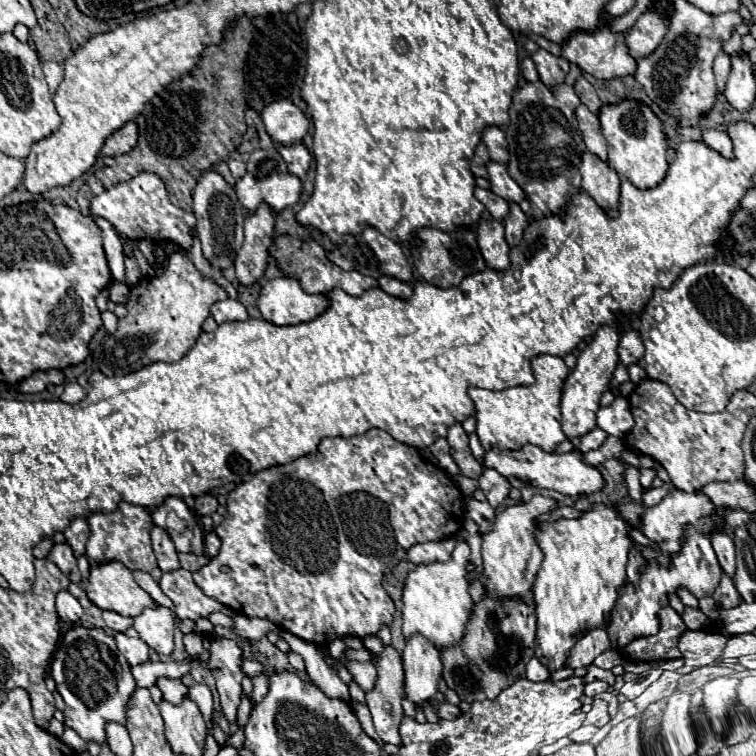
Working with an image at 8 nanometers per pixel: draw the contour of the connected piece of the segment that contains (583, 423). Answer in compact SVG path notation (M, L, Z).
M619 324L601 326L595 332L593 342L585 348L585 352L579 354L577 366L575 366L575 370L569 374L569 378L565 382L563 400L561 400L563 432L567 434L567 438L579 438L579 436L587 434L589 430L593 430L597 426L595 424L595 414L599 410L599 400L601 400L603 392L609 390L611 376L613 376L613 372L615 372L615 368L619 364L619 356L617 356L619 338L621 338Z

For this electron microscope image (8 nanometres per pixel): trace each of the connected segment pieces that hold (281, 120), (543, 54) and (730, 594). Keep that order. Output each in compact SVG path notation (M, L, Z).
M277 100L269 104L263 110L261 118L267 134L271 136L277 148L301 144L309 128L307 118L291 100Z
M537 50L535 54L531 54L531 60L535 62L539 78L547 88L555 88L557 84L563 84L569 72L569 62L565 58L553 56L547 50Z
M727 574L721 576L721 582L719 582L713 598L715 598L715 602L717 602L721 608L735 608L735 606L739 606L739 602L741 602L741 596L739 596L739 592L735 590L733 580L731 580Z

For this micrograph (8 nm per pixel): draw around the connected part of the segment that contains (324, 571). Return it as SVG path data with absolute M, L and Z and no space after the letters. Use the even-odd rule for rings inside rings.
M371 428L361 436L351 436L351 438L339 436L339 438L325 438L325 440L331 440L333 444L319 444L317 454L303 456L291 464L265 468L265 470L253 474L251 480L239 484L235 490L231 490L227 494L225 520L215 528L215 532L221 538L221 552L215 558L211 558L211 562L207 566L203 566L199 572L193 574L195 584L207 596L219 600L223 606L231 608L233 612L245 614L249 618L271 620L273 624L277 624L279 628L285 628L287 632L295 634L297 638L301 638L305 642L321 644L321 646L329 644L335 638L345 638L345 636L365 638L375 635L383 624L391 624L395 606L393 606L393 600L385 594L385 588L381 584L383 574L387 572L383 556L393 556L393 550L397 550L397 548L407 550L417 542L431 542L431 540L443 540L449 536L455 536L463 528L463 520L465 520L465 498L463 498L461 490L457 488L457 484L453 482L453 478L449 478L449 474L445 470L441 470L435 464L431 464L429 460L421 458L417 448L395 440L391 434L387 434L385 430L379 430L379 428Z

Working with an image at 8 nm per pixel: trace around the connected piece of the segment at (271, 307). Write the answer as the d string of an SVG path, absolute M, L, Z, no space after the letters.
M275 278L261 288L257 306L265 320L285 326L317 318L329 308L329 298L325 294L307 294L295 278Z

